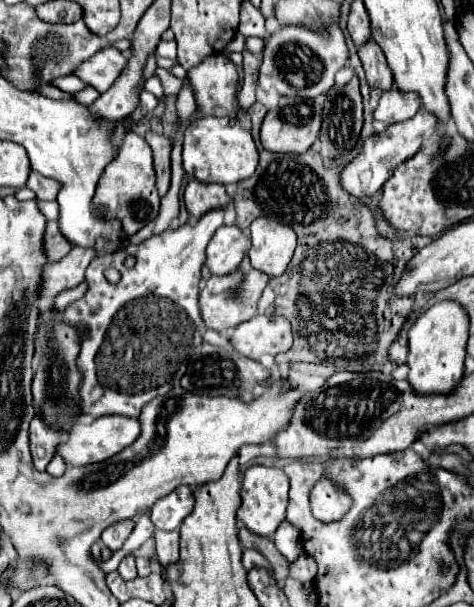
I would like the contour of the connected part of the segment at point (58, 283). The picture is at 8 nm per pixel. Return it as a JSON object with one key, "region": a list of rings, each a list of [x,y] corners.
{"region":[[[74,246],[66,258],[54,264],[46,264],[42,268],[40,278],[40,309],[46,310],[52,305],[54,296],[68,288],[76,288],[84,280],[84,272],[94,258],[94,250],[86,250],[80,246]]]}

